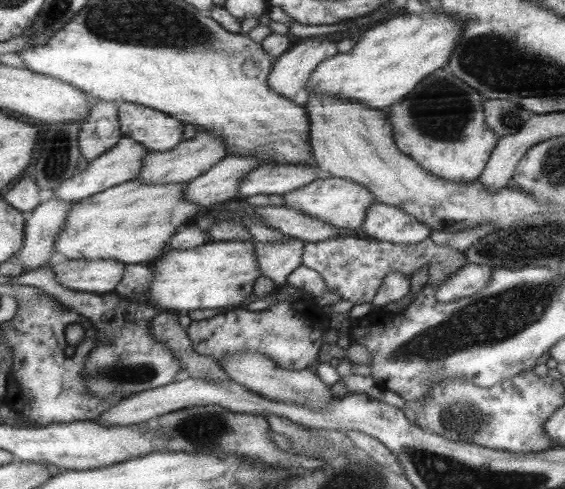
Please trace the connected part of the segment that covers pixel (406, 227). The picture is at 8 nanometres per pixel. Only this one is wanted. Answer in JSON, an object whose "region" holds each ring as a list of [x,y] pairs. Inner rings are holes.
{"region":[[[379,201],[372,204],[367,213],[367,220],[357,231],[358,235],[366,236],[368,239],[406,246],[428,239],[431,232],[428,224],[406,214],[402,208]]]}

